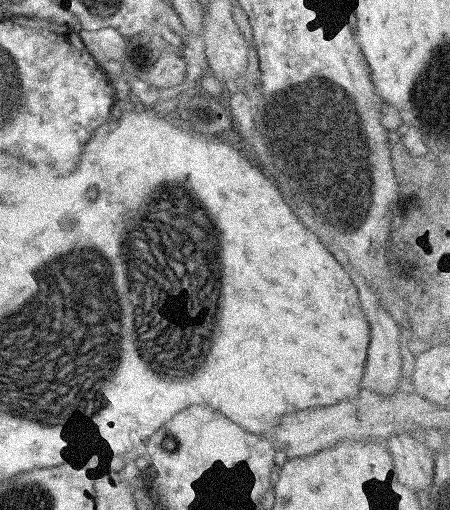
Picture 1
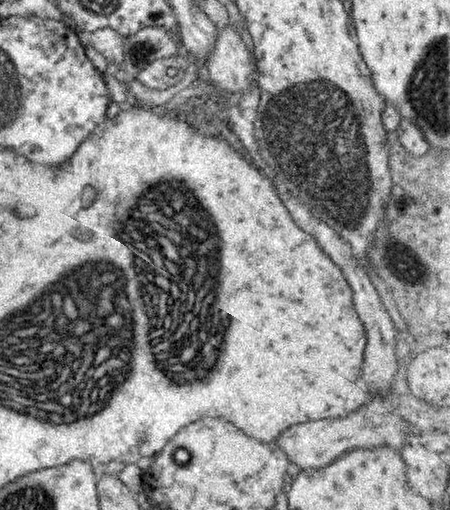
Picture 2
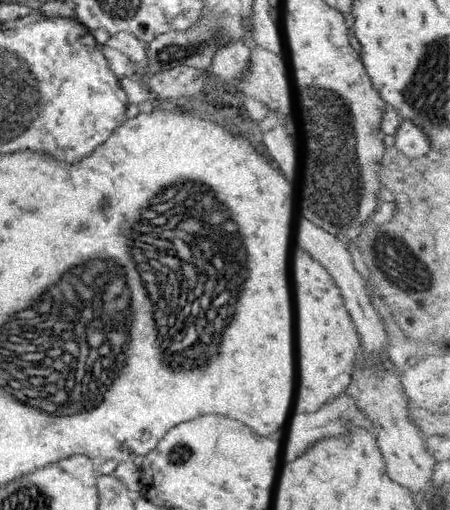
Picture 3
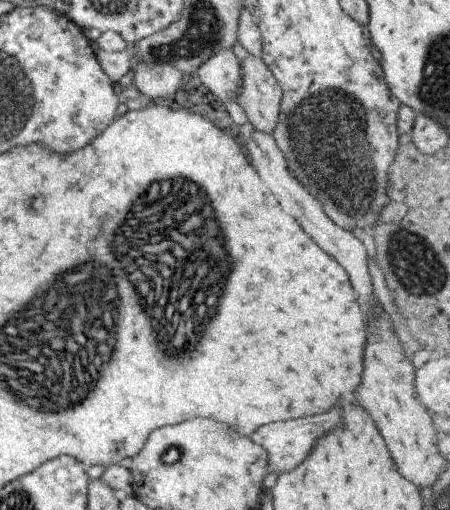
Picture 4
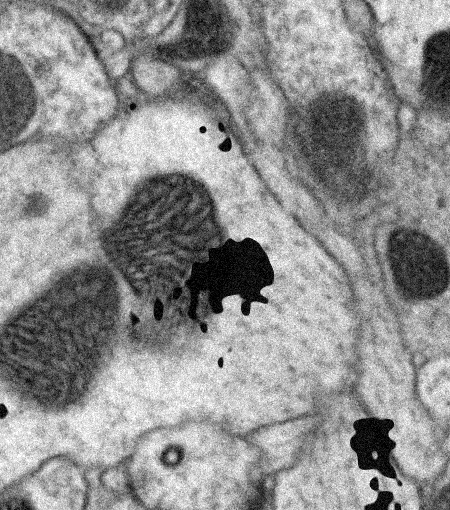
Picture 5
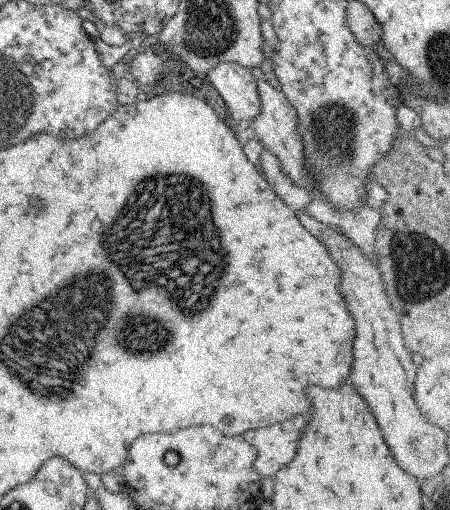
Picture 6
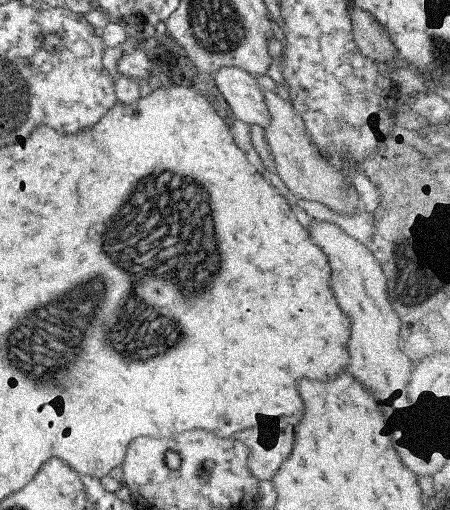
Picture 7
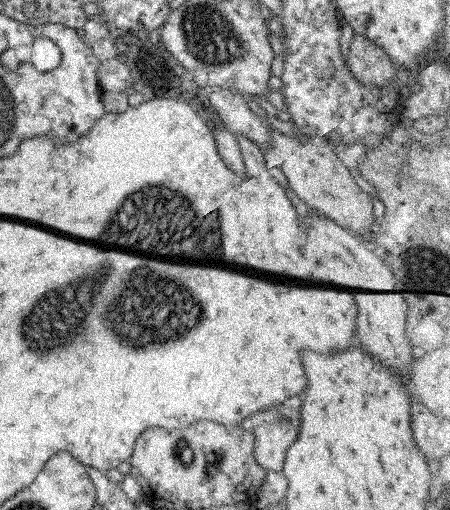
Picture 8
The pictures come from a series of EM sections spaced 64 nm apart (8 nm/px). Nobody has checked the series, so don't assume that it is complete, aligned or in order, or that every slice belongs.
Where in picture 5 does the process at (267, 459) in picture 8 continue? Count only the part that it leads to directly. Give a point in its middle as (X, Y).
(283, 445)

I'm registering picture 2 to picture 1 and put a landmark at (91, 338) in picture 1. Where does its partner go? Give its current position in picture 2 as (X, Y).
(104, 349)

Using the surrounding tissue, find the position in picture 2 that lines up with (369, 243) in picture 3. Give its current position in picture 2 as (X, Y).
(376, 238)

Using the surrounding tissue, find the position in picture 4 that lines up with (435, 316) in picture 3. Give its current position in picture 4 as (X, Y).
(445, 316)

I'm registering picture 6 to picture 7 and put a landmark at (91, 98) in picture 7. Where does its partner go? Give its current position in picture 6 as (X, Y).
(91, 98)

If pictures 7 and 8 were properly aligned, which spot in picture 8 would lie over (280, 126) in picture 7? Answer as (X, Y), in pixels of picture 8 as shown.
(270, 140)

